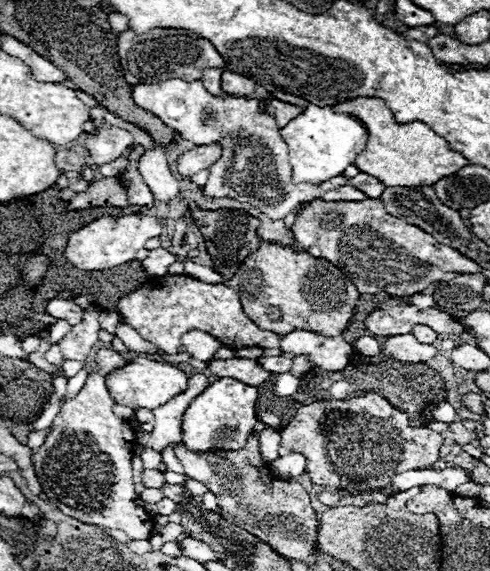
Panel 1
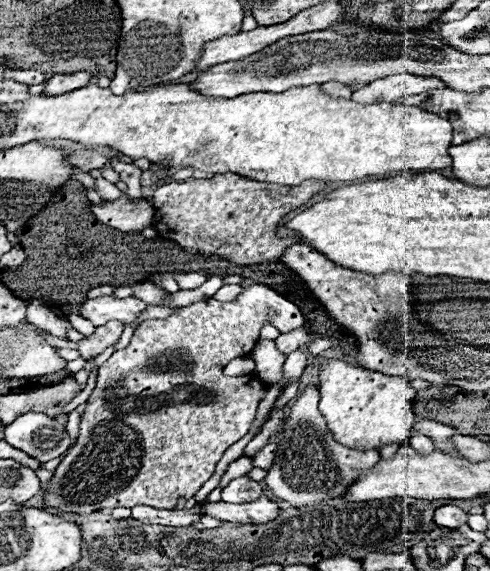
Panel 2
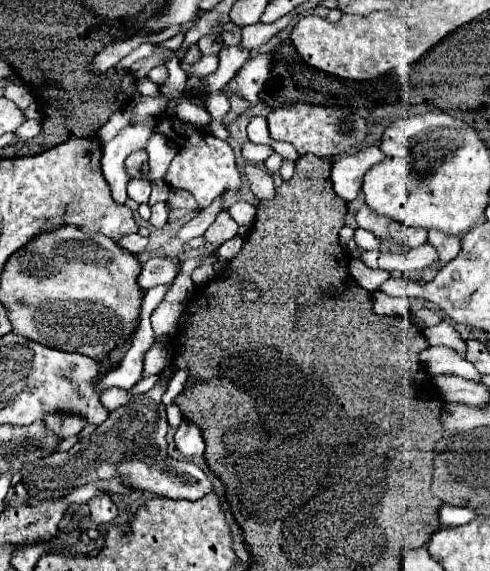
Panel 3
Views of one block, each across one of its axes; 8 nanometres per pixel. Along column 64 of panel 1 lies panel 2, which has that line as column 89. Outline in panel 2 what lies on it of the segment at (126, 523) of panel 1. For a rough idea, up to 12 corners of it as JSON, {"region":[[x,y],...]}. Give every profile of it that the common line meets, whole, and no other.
{"region":[[252,284],[144,320],[44,488],[70,514],[172,510],[266,386]]}

